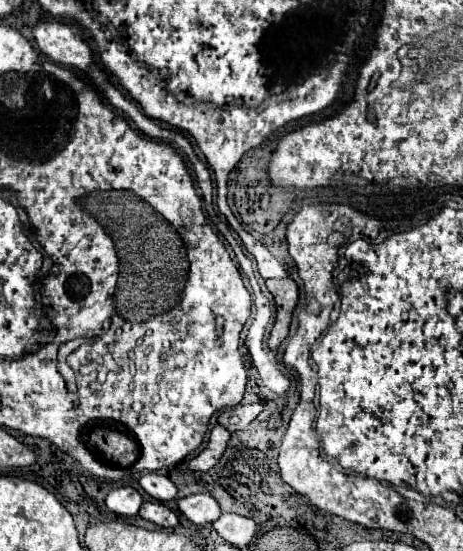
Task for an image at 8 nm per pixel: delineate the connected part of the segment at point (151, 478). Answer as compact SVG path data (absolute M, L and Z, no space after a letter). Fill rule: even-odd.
M146 473L140 477L140 487L156 501L168 501L176 497L174 483L160 473Z

